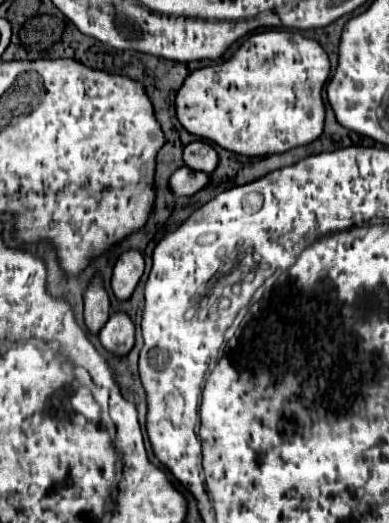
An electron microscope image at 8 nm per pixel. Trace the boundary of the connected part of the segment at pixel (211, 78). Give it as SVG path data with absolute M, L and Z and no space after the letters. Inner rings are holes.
M289 30L251 34L225 62L191 72L175 96L177 120L187 132L243 156L281 154L323 134L323 86L331 60L317 40ZM237 106L239 116L233 116Z

